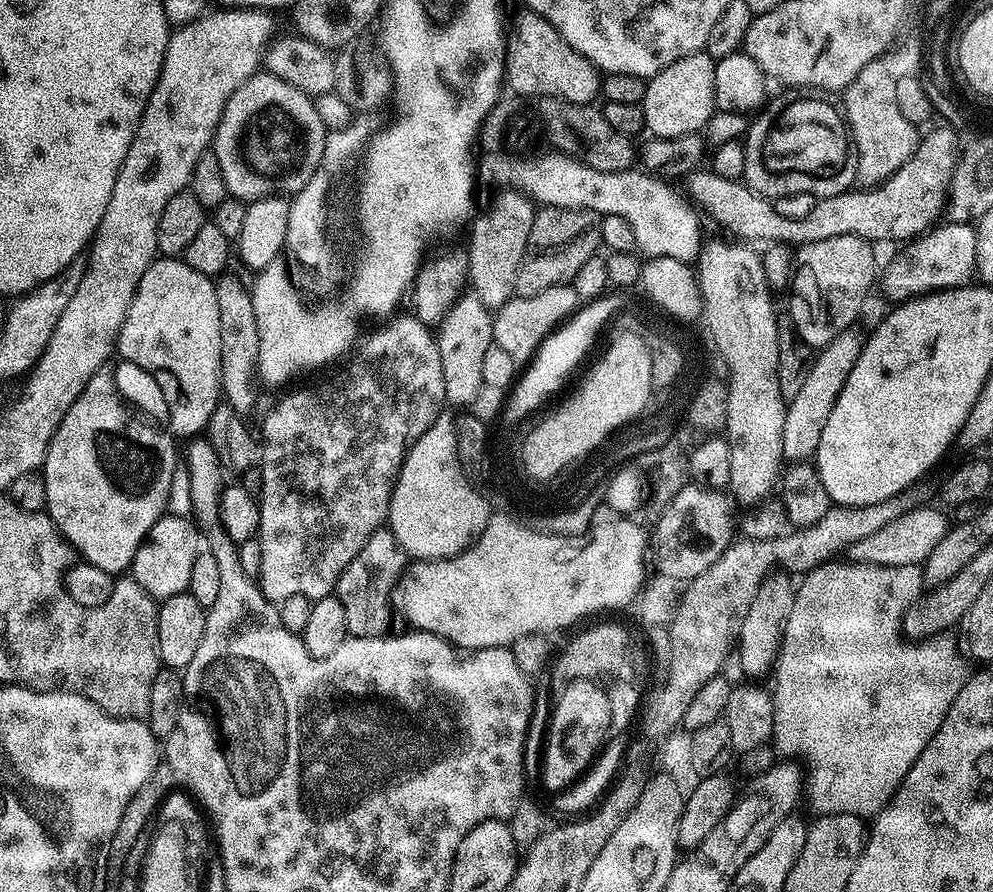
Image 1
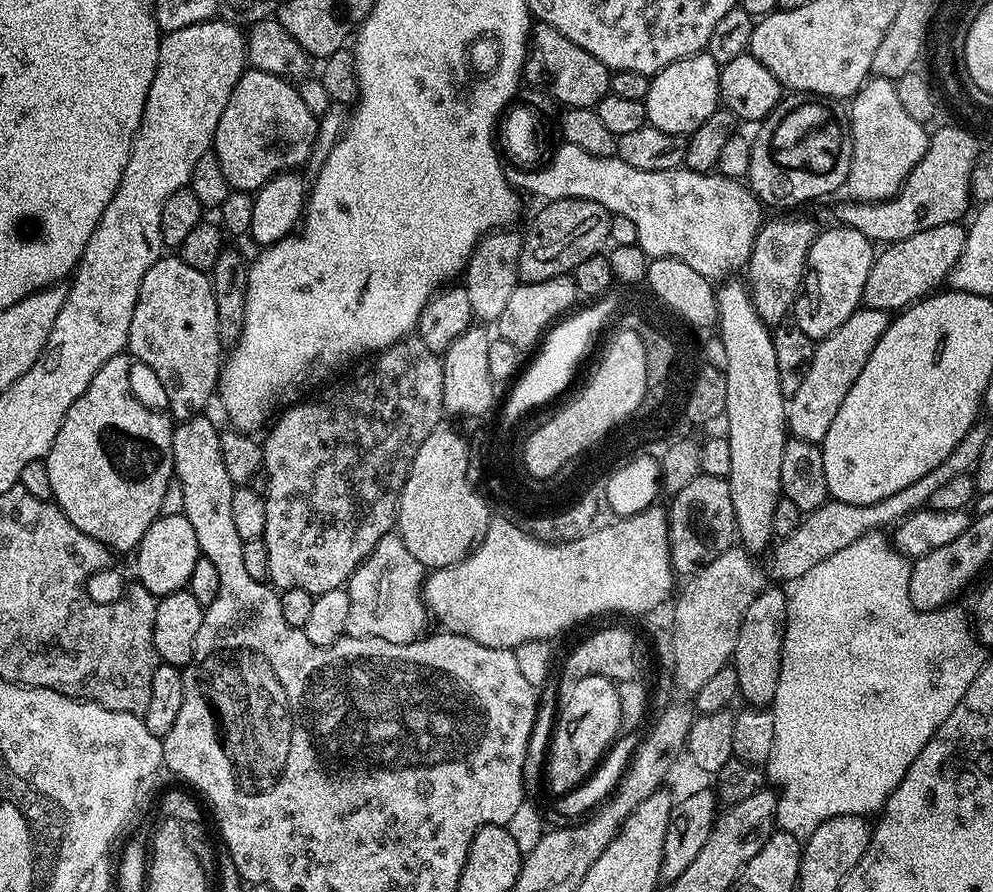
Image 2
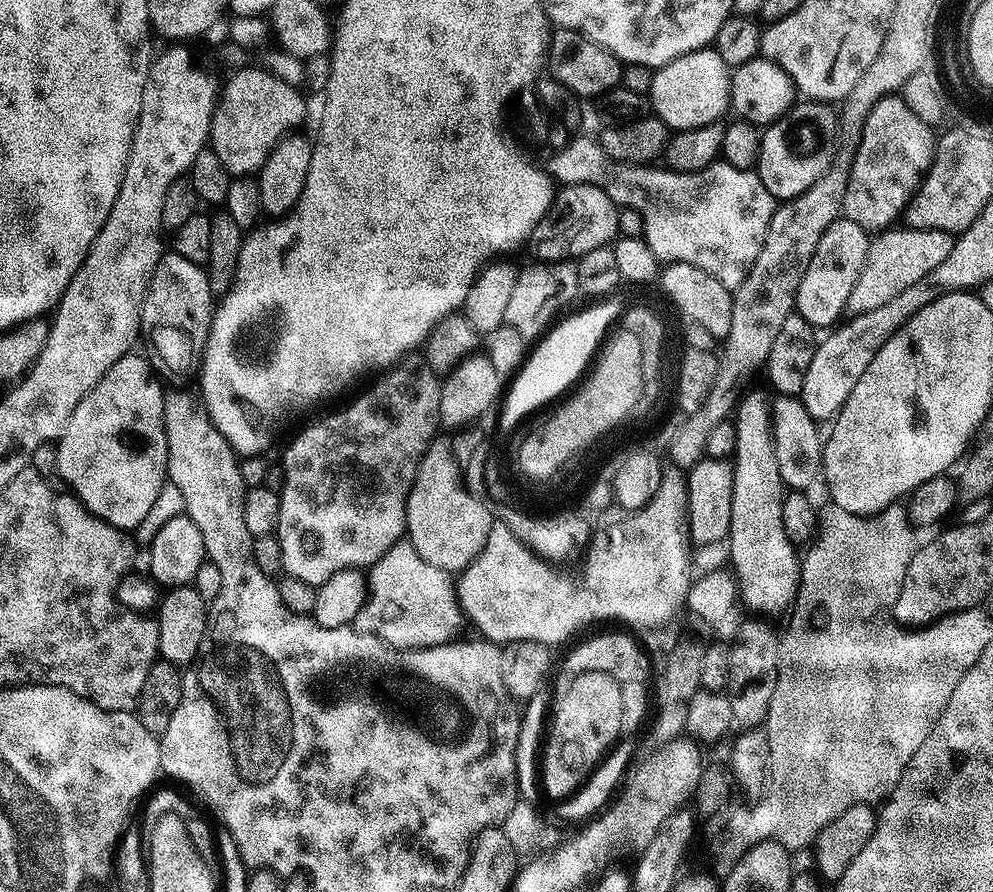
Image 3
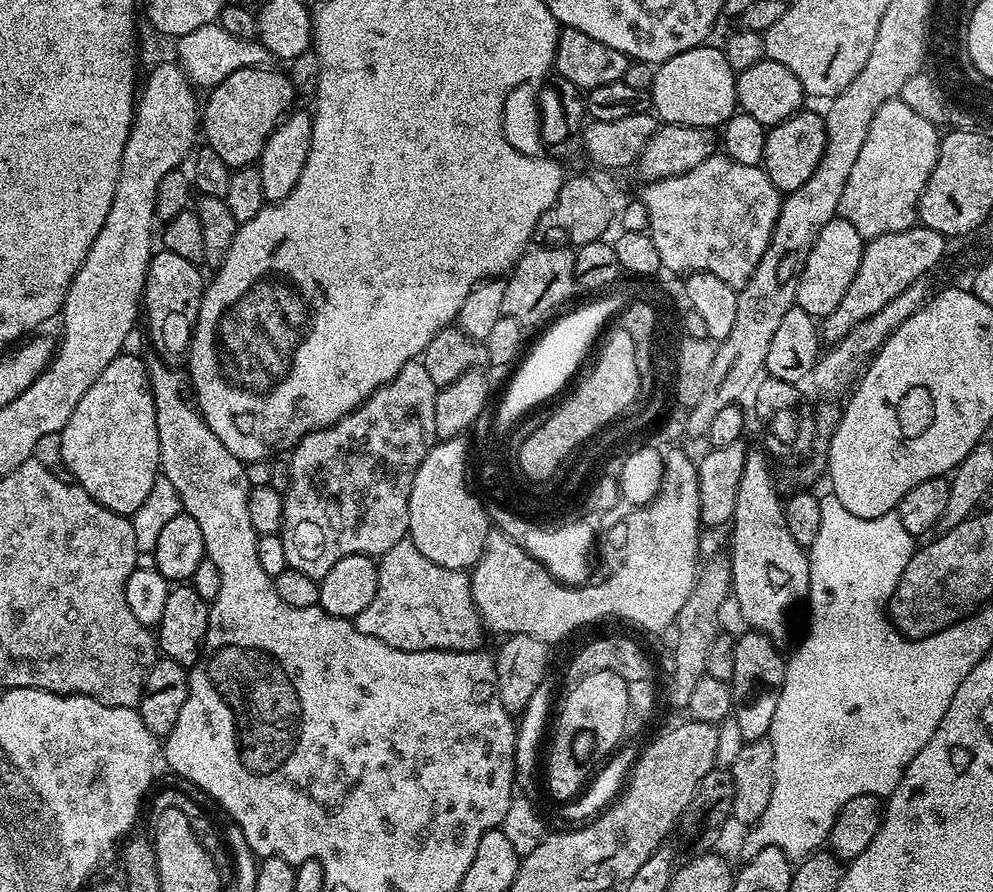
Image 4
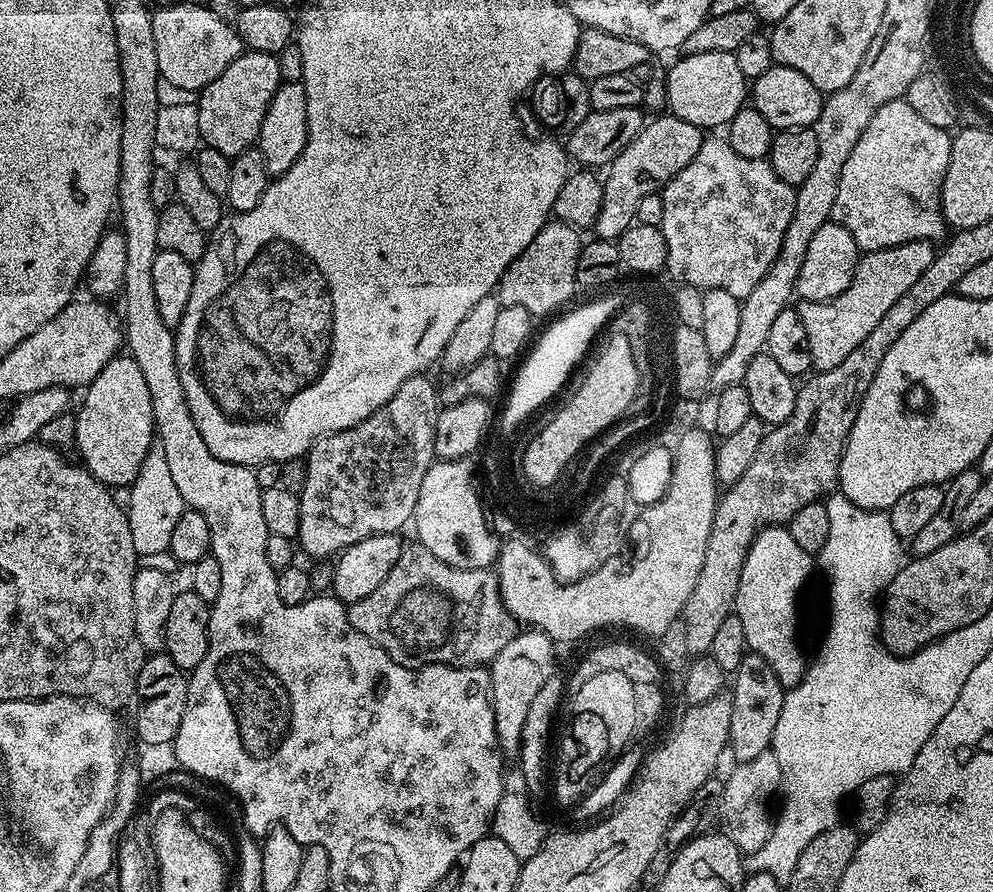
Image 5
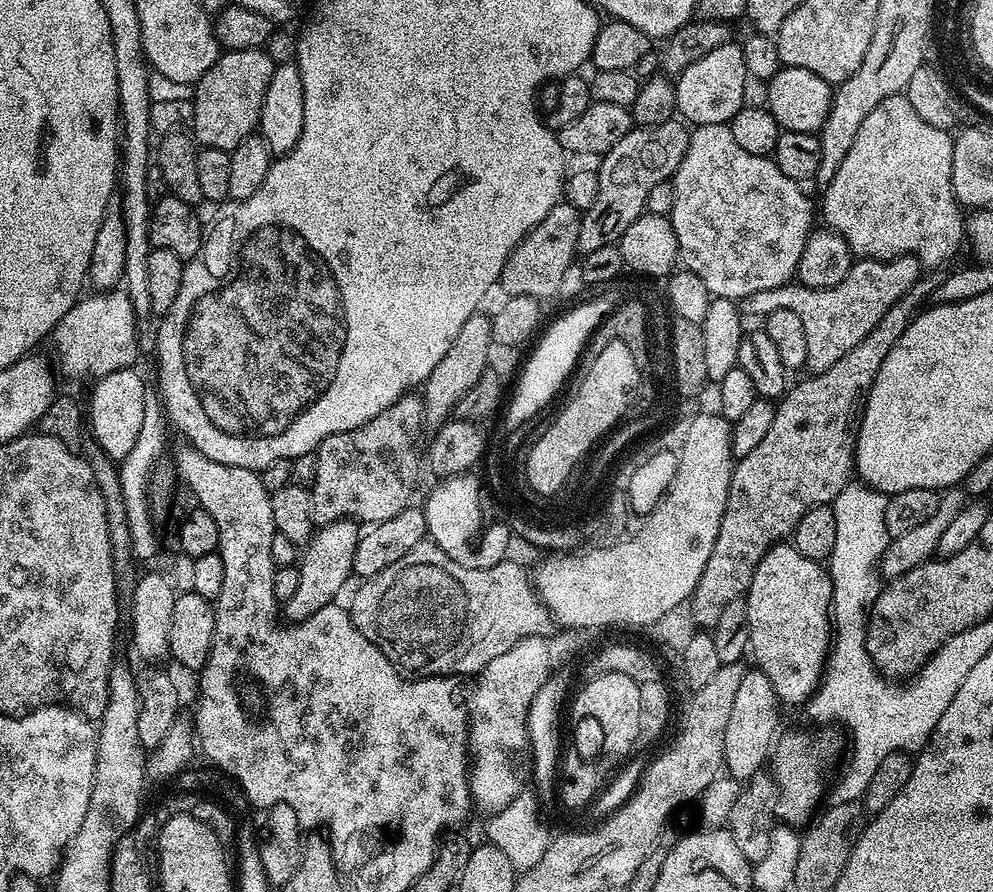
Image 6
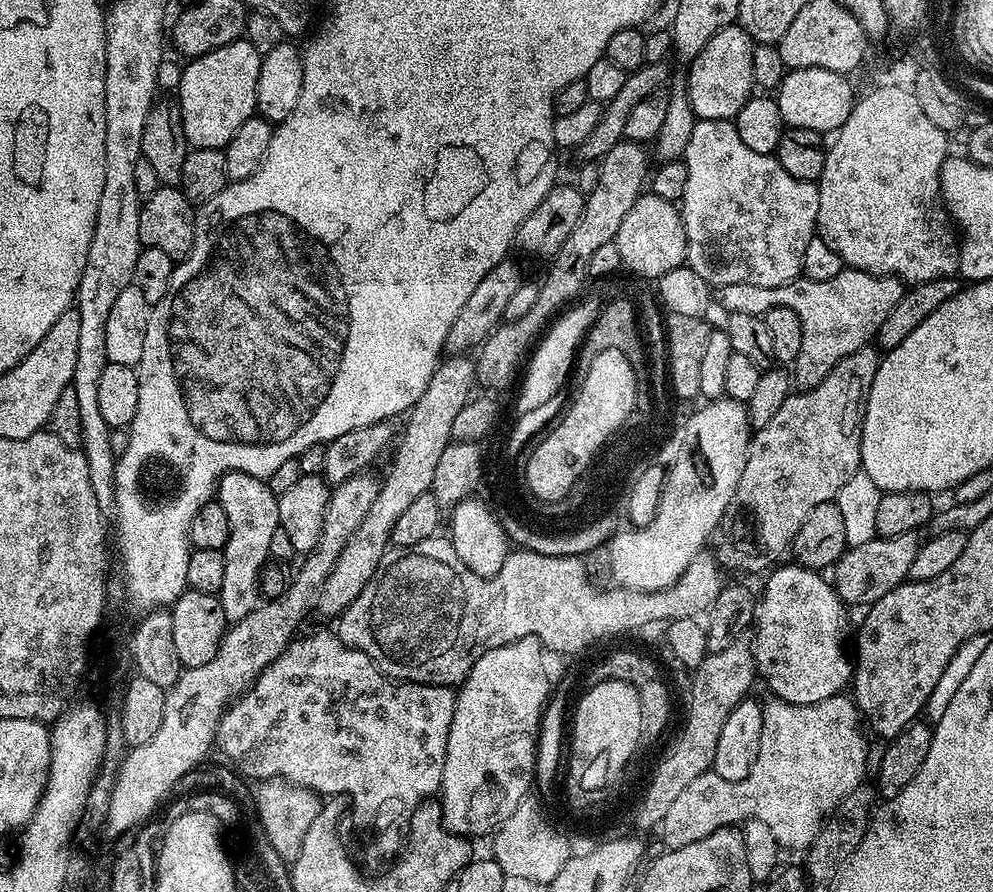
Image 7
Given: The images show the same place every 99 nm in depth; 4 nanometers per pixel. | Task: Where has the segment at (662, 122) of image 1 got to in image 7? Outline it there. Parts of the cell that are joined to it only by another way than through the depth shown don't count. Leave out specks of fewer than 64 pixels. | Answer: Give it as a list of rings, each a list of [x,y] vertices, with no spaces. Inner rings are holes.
[[[739,23],[718,30],[697,56],[691,57],[688,68],[688,101],[694,114],[701,120],[732,120],[742,110],[753,91],[752,35]]]

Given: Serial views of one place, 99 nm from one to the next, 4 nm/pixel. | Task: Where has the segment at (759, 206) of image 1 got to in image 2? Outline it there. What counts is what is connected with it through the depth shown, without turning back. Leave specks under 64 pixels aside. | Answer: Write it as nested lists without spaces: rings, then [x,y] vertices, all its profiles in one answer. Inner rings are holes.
[[[955,126],[933,131],[928,138],[928,149],[914,170],[906,178],[903,186],[889,200],[879,200],[876,204],[843,202],[836,208],[837,225],[853,228],[873,242],[887,246],[896,240],[910,238],[922,230],[934,226],[955,224],[969,215],[968,203],[973,203],[972,195],[972,155],[976,143],[959,132]]]

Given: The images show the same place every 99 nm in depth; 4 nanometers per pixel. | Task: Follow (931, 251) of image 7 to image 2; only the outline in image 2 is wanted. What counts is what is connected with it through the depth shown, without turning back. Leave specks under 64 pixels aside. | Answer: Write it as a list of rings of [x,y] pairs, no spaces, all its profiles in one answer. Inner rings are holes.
[[[869,79],[864,87],[851,97],[850,116],[851,112],[852,161],[846,185],[847,199],[861,204],[876,204],[879,200],[889,200],[906,182],[910,170],[914,170],[916,163],[926,154],[930,135],[929,129],[925,125],[919,124],[914,118],[910,118],[910,114],[906,114],[902,102],[898,99],[896,85],[890,80]]]

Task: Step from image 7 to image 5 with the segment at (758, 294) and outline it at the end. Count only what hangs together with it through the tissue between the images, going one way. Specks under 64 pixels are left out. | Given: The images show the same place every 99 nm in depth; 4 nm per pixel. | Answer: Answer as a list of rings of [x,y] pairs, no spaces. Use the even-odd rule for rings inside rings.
[[[927,240],[906,242],[902,246],[894,246],[877,252],[866,252],[856,263],[854,278],[838,298],[826,302],[810,302],[800,300],[798,311],[802,318],[802,326],[806,326],[806,339],[810,342],[810,358],[816,372],[834,370],[841,362],[846,362],[858,345],[869,336],[870,330],[878,326],[886,310],[918,282],[922,270],[930,266],[937,249]]]

